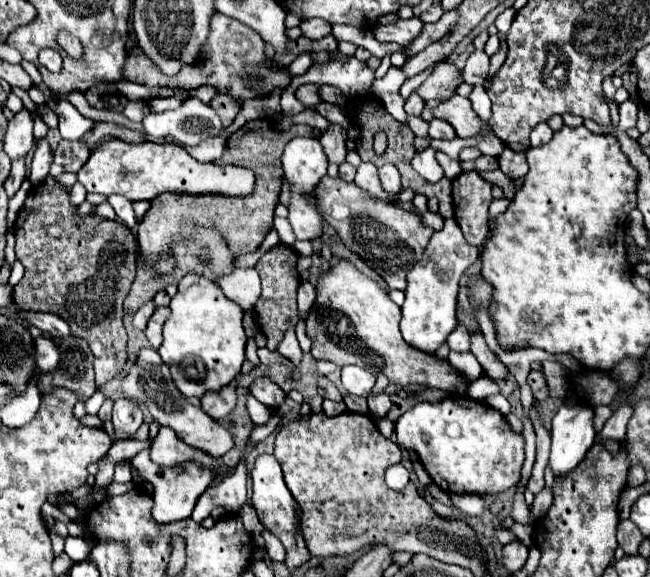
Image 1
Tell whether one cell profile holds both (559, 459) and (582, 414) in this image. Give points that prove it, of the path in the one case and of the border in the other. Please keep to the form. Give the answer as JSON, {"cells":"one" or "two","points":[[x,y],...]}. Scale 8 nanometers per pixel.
{"cells":"one","points":[[562,459]]}

